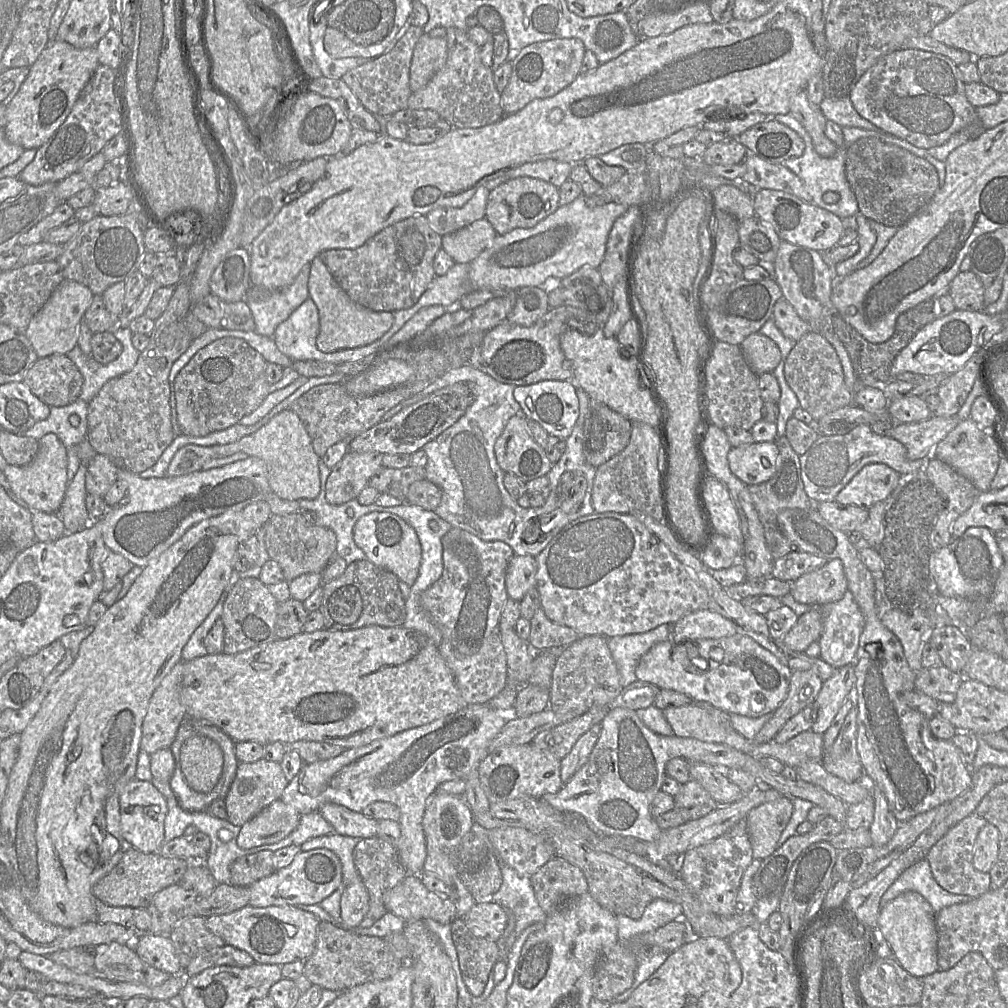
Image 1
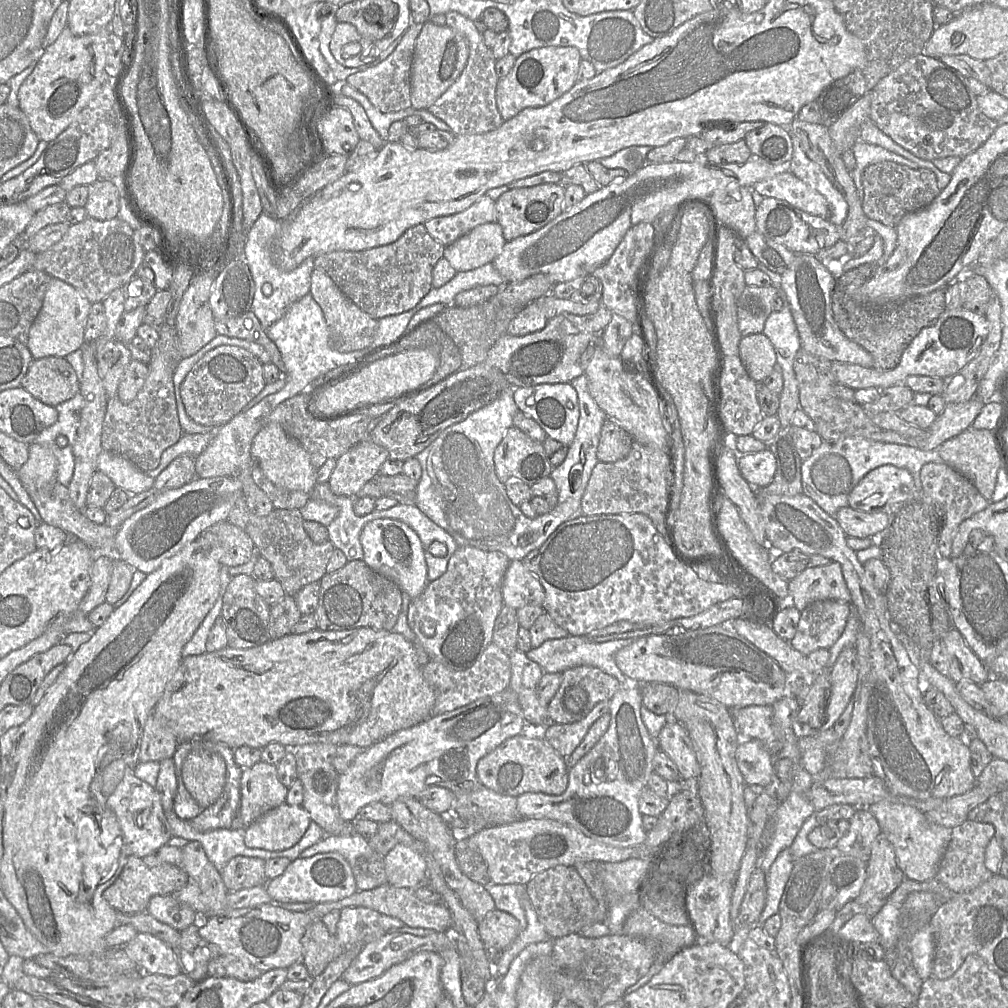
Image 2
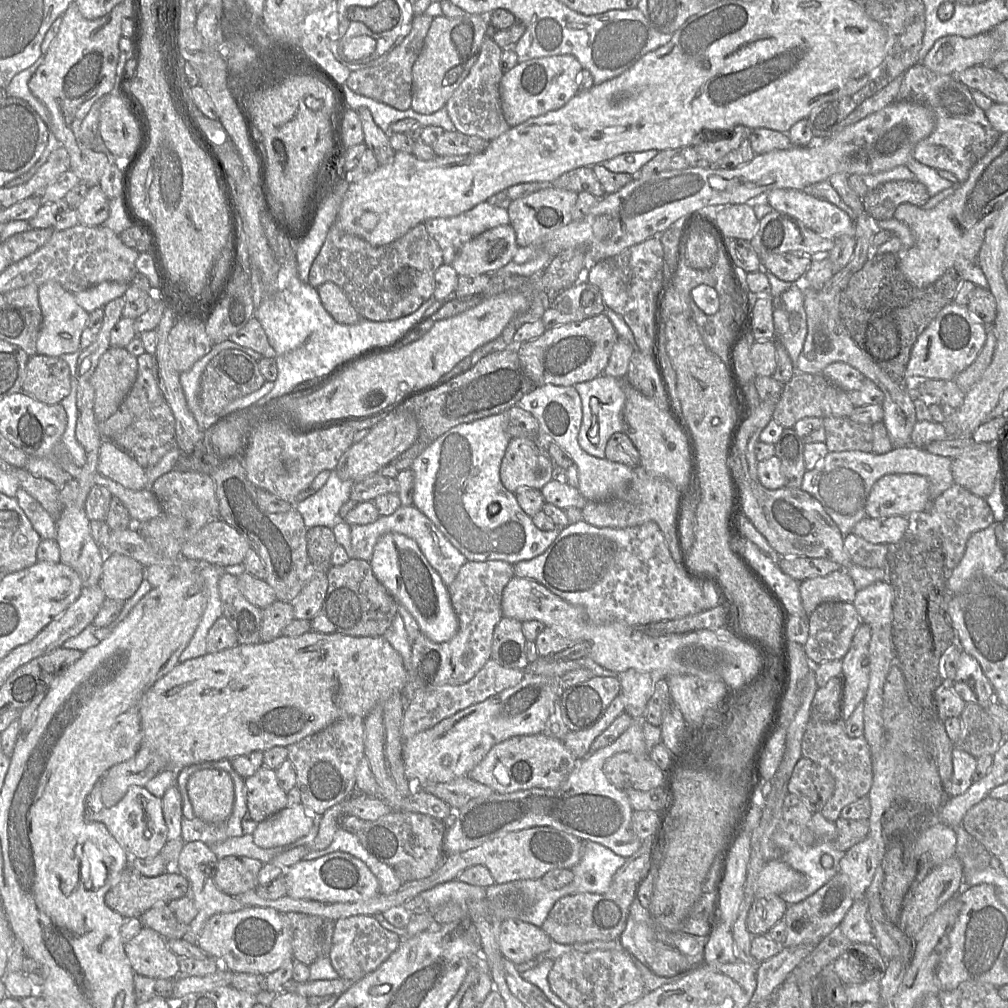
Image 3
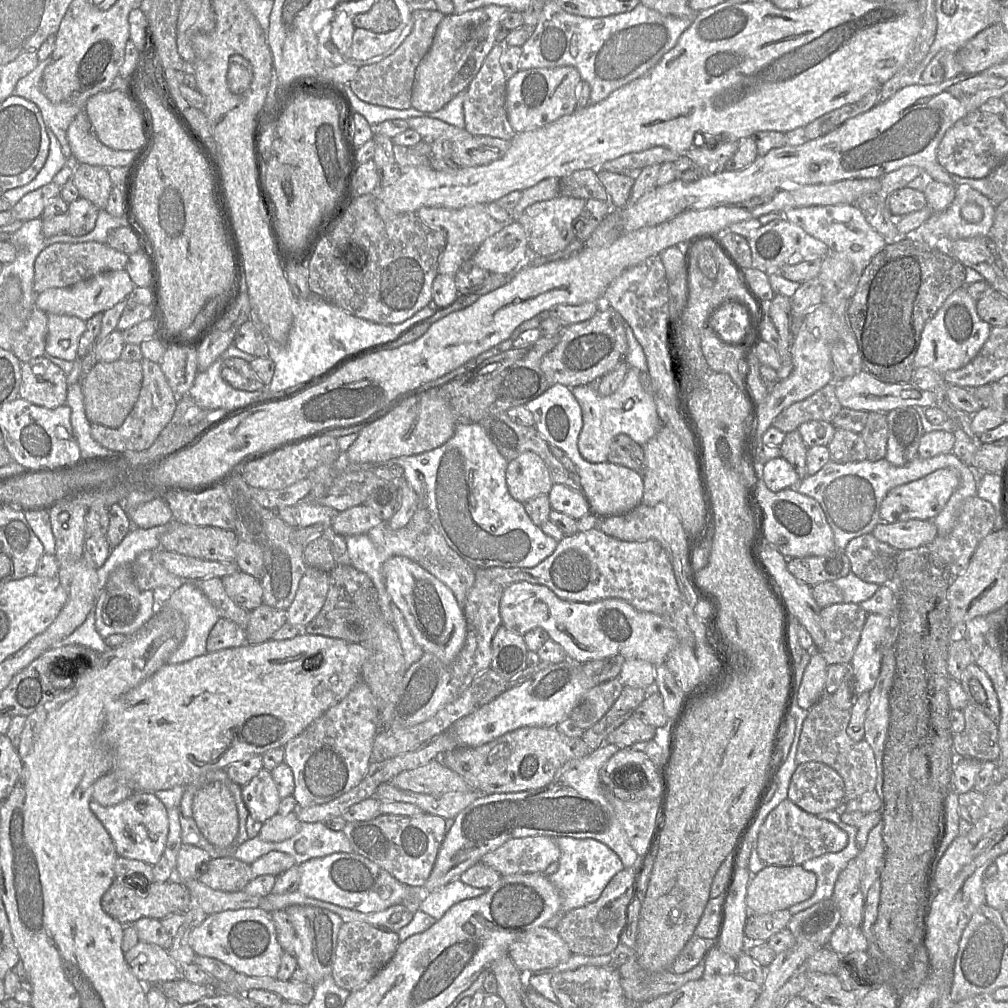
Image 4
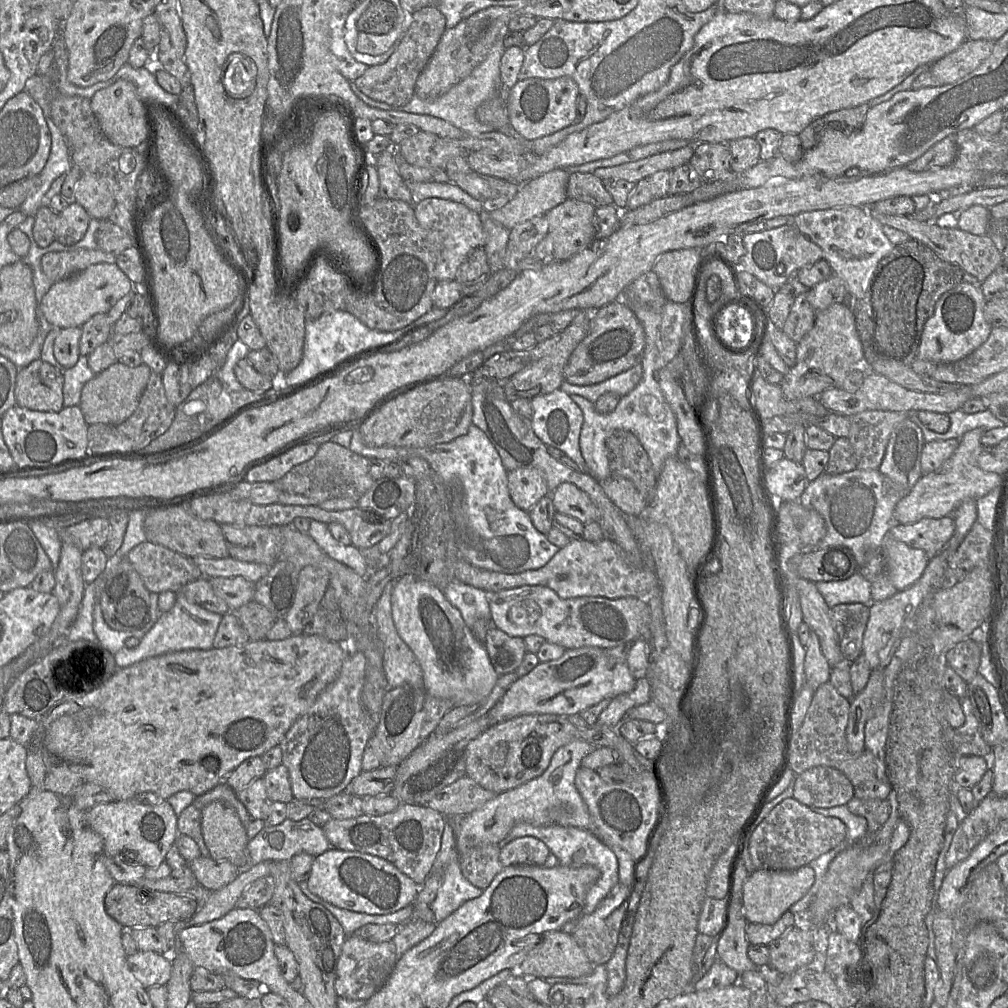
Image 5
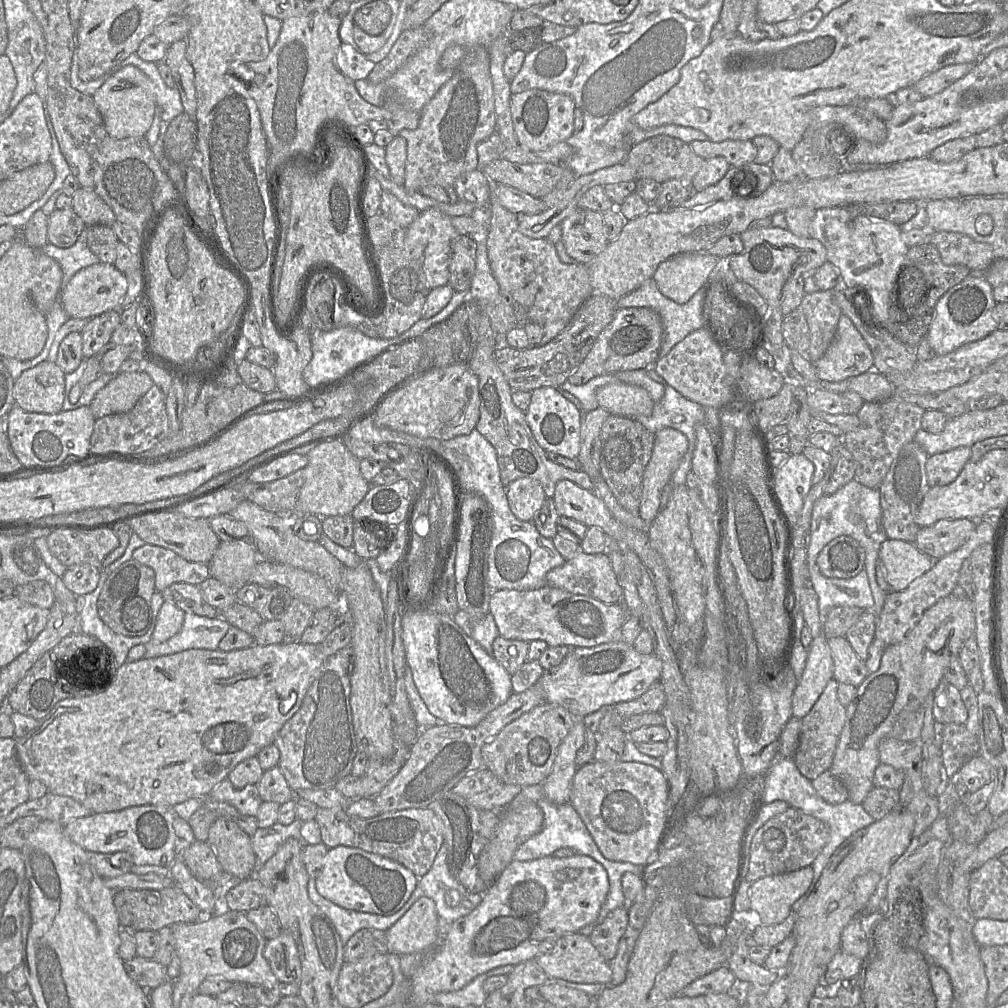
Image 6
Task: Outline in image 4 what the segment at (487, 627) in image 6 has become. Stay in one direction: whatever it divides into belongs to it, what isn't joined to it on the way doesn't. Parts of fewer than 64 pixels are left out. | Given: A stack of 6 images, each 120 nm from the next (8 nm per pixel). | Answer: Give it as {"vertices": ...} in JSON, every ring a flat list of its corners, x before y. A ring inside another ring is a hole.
{"vertices":[[384,523,370,529,367,536,376,546,378,553,382,555,383,560,392,556,404,556,418,562,452,591,458,604,463,608,467,593,475,581,475,568,449,547,433,524,423,531,415,531,410,526,391,530]]}

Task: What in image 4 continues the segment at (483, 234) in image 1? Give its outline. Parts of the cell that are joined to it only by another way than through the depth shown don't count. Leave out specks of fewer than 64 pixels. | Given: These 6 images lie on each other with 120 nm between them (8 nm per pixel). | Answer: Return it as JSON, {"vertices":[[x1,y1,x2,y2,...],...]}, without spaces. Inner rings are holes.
{"vertices":[[515,221,487,238,471,259,490,273,507,273,519,268,528,248,524,228]]}

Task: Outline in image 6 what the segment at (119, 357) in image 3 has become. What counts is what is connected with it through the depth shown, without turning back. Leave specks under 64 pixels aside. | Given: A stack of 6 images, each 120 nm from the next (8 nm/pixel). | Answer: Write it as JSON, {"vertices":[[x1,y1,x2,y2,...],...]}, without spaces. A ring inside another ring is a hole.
{"vertices":[[143,370,119,372,96,393,89,407,95,419,127,413,153,385,152,378]]}

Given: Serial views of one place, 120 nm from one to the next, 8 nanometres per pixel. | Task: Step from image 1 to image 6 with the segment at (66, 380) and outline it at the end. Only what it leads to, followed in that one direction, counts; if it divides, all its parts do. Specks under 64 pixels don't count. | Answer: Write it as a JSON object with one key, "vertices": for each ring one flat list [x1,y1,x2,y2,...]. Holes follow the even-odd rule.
{"vertices":[[42,361,14,381,15,405,26,412,56,414,62,411,65,373,55,363]]}

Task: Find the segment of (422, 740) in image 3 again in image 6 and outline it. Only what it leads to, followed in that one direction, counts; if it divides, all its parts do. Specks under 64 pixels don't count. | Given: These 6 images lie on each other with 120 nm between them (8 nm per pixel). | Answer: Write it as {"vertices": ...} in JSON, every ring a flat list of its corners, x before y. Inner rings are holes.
{"vertices":[[612,640,592,647,571,648,559,665,544,671,538,683,544,691,545,702,564,707,574,718,583,718,602,708,613,707,619,702,640,697,651,685,659,682,661,673,662,662,655,654,641,654,631,644]]}

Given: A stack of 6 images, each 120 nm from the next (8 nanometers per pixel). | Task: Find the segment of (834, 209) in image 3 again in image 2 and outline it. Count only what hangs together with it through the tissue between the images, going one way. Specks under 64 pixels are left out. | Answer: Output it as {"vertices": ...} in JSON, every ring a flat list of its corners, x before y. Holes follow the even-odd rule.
{"vertices":[[788,170,755,183,753,189,763,197,784,200,809,214,830,217,826,198]]}

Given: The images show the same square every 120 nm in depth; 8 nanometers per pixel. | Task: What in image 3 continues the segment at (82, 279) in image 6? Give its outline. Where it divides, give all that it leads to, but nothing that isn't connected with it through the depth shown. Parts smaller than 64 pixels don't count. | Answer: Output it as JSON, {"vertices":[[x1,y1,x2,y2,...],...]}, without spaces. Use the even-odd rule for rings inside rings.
{"vertices":[[105,281,73,294,76,303,87,313,91,313,98,308,103,309,110,301,123,297,130,284,126,282]]}

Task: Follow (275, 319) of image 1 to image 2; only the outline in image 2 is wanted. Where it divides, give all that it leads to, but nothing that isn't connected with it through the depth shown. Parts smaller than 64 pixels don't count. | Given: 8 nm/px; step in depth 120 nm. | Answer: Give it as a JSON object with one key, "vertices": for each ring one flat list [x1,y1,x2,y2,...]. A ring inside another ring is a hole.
{"vertices":[[263,212,248,232,244,247,244,260,255,284,251,311,264,330,282,318,293,303,310,292,311,273,314,270,315,257,305,259,292,271,283,271,276,265,277,227,280,222]]}

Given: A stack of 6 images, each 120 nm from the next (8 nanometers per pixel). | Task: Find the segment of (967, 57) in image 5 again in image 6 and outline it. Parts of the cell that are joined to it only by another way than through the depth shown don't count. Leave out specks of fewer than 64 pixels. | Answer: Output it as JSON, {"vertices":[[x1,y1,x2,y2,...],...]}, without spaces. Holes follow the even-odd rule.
{"vertices":[[970,62,945,66,924,76,913,87,923,97,933,96,965,76,975,65,976,62]]}

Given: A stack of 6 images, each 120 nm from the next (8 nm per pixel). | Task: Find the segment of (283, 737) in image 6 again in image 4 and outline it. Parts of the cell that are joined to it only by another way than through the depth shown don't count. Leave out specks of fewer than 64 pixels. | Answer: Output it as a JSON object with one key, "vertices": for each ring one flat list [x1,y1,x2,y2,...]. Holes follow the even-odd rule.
{"vertices":[[361,680,346,697,291,739,284,746,284,762,293,772,293,796,298,807,305,808,328,803,357,786,368,771,374,738,379,730,380,713,377,702,369,686]]}

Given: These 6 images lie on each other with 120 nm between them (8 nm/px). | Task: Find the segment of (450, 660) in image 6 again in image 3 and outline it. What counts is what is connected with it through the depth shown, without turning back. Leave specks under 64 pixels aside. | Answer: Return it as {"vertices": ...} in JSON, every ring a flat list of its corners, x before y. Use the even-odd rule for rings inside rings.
{"vertices":[[399,533,385,534,374,547,370,566,378,581,414,617,424,636,435,643,446,642,455,636,459,623,448,588,414,540]]}

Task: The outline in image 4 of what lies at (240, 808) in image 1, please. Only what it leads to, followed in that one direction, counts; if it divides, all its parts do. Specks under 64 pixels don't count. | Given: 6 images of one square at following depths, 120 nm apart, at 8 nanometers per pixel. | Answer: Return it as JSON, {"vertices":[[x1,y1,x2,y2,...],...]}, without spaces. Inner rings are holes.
{"vertices":[[264,768,242,786,241,795,250,816,261,823,278,813,282,800,271,771]]}

